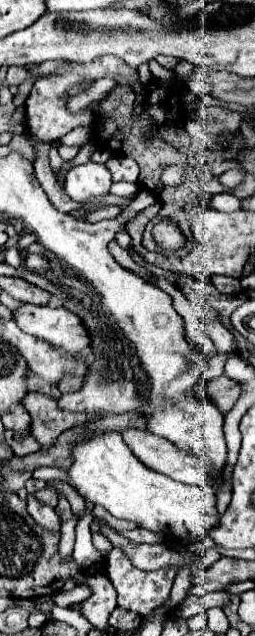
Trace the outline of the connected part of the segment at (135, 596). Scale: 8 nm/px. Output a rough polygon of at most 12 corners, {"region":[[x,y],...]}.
{"region":[[118,548],[104,574],[118,606],[152,618],[170,598],[176,566],[138,570]]}

